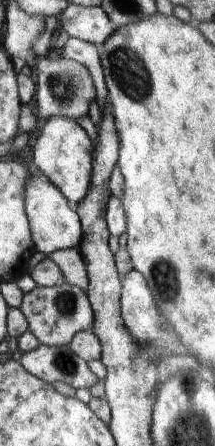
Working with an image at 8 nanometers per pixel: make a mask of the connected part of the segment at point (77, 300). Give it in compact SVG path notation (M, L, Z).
M63 282L53 287L36 286L29 293L24 293L23 301L20 305L20 311L28 320L28 330L38 339L40 344L46 346L62 346L72 342L73 336L83 330L91 330L93 328L94 315L90 306L88 297L84 290L80 290L77 286Z

